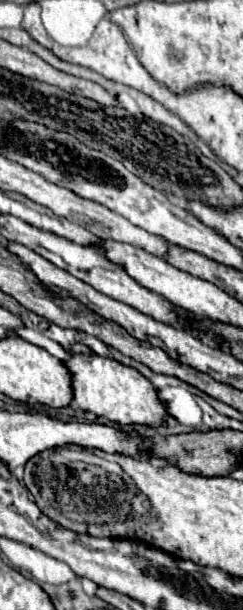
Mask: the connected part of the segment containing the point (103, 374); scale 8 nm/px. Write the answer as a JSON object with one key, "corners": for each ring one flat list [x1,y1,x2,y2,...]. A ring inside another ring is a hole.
{"corners":[[72,354,66,366,74,378,74,402,96,416,102,416,120,426,128,424,144,424,150,428,164,426,168,418,168,410,158,398,156,388,150,380,146,380,138,370,128,368,116,360,108,360,102,356,90,354]]}

